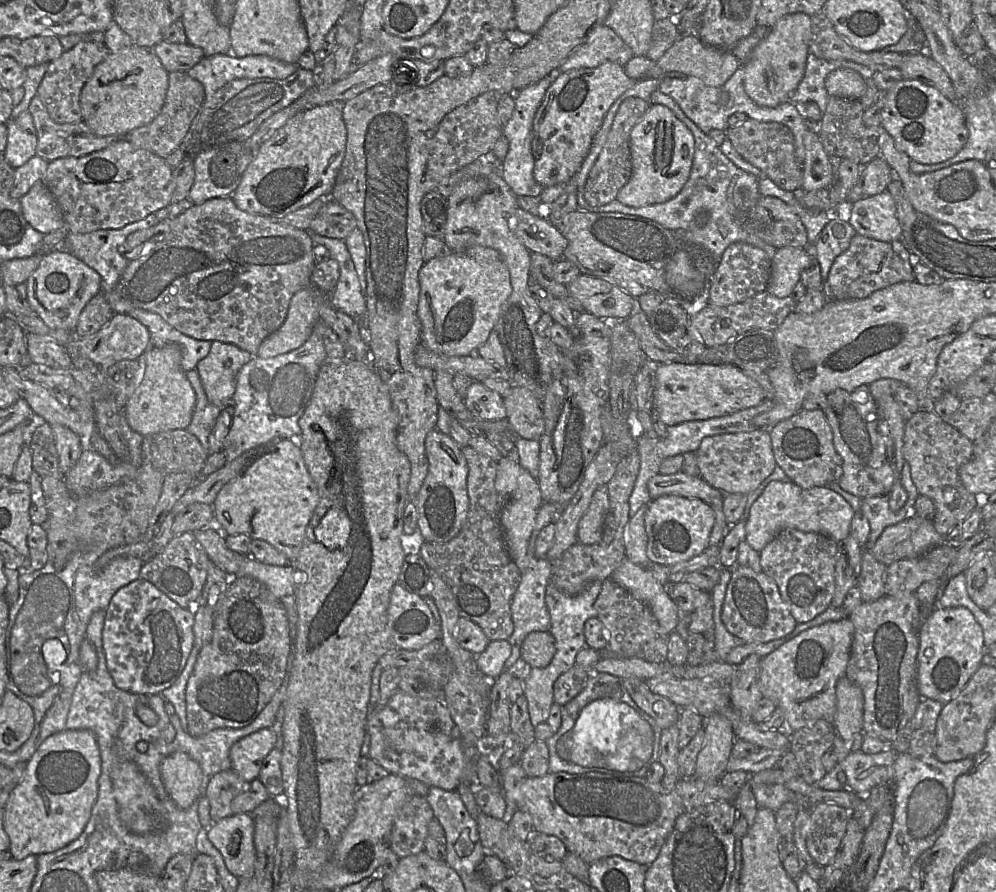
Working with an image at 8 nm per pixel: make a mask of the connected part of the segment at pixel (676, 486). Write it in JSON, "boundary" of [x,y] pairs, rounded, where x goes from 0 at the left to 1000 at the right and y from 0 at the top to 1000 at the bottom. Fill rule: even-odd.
{"boundary":[[[685,528],[670,533],[660,530],[651,539],[650,547],[655,561],[677,555],[703,559],[713,566],[727,558],[724,550],[713,545],[704,535],[696,535]]]}

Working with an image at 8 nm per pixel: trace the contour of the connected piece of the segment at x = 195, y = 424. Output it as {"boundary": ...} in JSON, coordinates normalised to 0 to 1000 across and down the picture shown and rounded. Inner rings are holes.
{"boundary":[[[197,414],[186,418],[197,443],[197,454],[193,471],[187,480],[187,483],[197,489],[205,504],[209,507],[210,487],[216,476],[222,459],[224,457],[220,457],[209,450]]]}

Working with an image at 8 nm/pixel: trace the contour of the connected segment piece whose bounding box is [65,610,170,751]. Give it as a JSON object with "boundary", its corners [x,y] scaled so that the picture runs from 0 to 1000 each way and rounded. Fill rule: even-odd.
{"boundary":[[[105,684],[96,685],[87,700],[85,715],[95,725],[98,746],[94,753],[82,753],[73,776],[65,817],[91,820],[96,826],[100,841],[111,841],[112,834],[115,834],[113,821],[123,818],[137,831],[141,831],[142,842],[151,841],[150,833],[166,831],[163,821],[171,812],[170,802],[165,796],[166,785],[162,779],[141,780],[121,774],[114,768],[107,751],[103,730],[102,709],[105,692]],[[142,786],[145,786],[159,803],[159,809],[156,814],[149,815],[138,804],[137,791]]]}

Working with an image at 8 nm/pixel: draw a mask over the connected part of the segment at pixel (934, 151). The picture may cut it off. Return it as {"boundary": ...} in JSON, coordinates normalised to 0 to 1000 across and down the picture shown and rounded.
{"boundary":[[[906,90],[890,102],[885,140],[896,152],[902,168],[926,184],[940,184],[958,176],[972,157],[963,115],[922,90]]]}

